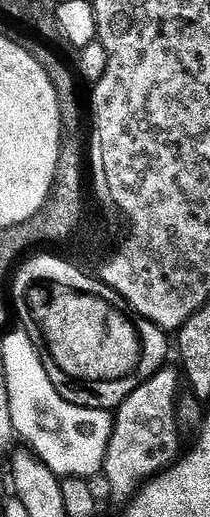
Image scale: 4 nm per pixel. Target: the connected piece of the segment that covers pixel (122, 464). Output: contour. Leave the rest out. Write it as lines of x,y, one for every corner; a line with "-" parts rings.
162,367
116,408
113,436
105,454
103,479
109,482
110,489
122,501
136,495
153,476
168,471
179,458
177,390
183,387
183,379
176,370
173,372
171,367

